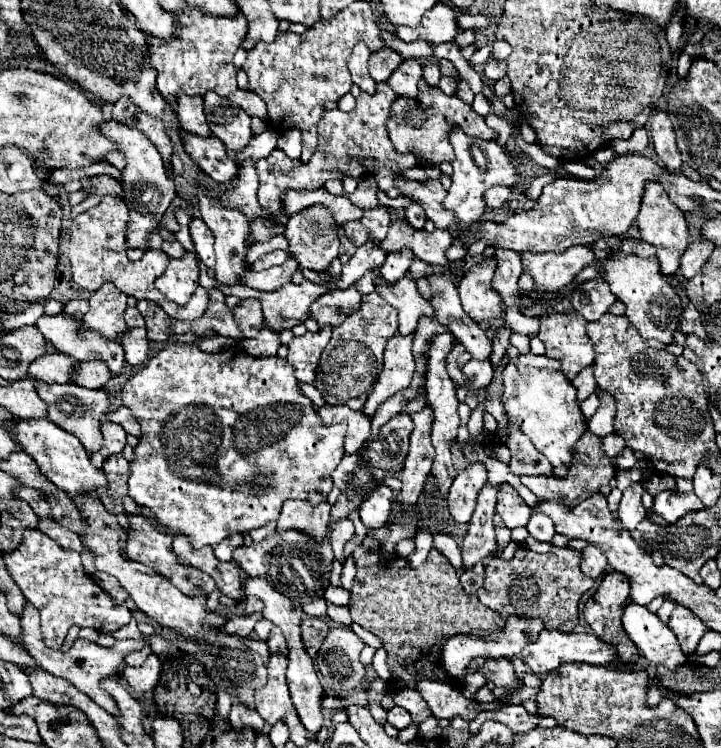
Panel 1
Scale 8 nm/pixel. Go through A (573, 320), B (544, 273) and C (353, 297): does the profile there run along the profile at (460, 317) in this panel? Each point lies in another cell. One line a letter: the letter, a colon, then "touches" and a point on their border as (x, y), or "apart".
A: apart
B: apart
C: apart

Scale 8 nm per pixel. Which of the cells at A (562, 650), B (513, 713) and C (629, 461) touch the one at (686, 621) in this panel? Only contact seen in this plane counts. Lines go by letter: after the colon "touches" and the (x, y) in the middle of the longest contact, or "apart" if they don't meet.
A: apart
B: apart
C: apart

